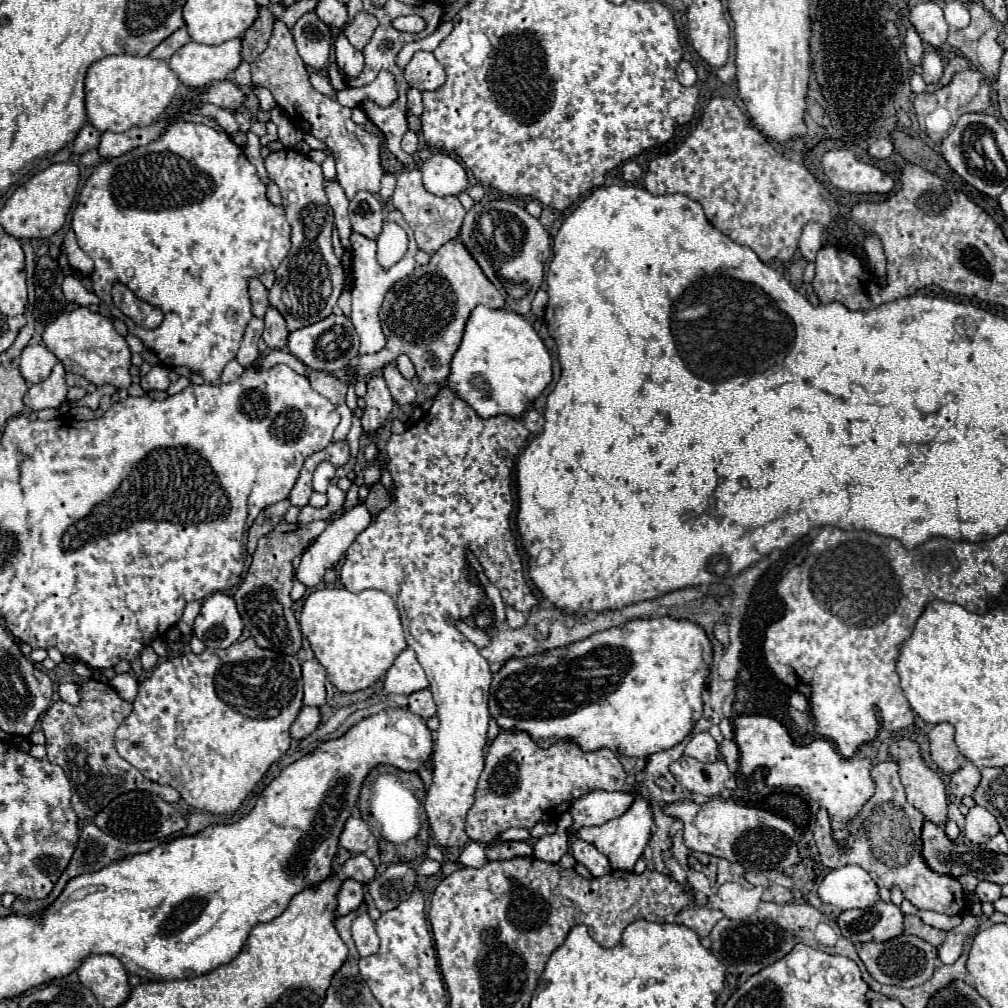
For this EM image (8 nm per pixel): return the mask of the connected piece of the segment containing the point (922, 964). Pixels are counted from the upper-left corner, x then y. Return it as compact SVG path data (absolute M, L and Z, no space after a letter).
M899 935L885 943L861 943L857 953L873 979L897 987L917 987L925 983L933 975L937 963L937 949L915 935Z

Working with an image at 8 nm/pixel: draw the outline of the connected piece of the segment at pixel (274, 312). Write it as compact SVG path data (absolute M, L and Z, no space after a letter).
M269 306L263 319L265 319L263 339L265 339L267 347L269 349L285 349L289 331L287 331L283 315L273 306Z

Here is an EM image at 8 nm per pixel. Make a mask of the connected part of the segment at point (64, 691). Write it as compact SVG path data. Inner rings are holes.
M63 683L63 685L59 685L59 697L61 697L65 703L77 705L77 703L79 703L77 689L79 689L77 683Z

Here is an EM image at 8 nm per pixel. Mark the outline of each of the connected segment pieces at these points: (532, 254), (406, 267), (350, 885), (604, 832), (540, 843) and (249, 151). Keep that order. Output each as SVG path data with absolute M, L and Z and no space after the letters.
M511 199L475 203L461 225L459 239L481 265L487 279L501 291L505 303L519 315L527 315L537 289L543 283L545 263L551 255L549 233L539 219L531 217L521 205Z
M395 209L391 213L387 213L387 221L395 221L397 225L403 225L403 229L407 231L409 235L409 251L405 253L405 257L395 263L393 267L389 269L383 269L377 259L375 259L375 251L377 251L377 239L367 239L363 235L357 235L357 233L351 233L351 257L353 257L353 289L351 289L351 295L353 295L353 313L351 313L351 321L359 333L359 339L361 339L361 347L359 347L359 353L377 353L385 347L385 335L381 331L381 323L379 323L379 307L383 303L383 297L385 293L389 291L391 285L395 285L399 279L407 277L413 269L415 269L415 253L417 253L417 243L415 243L415 237L413 237L413 231L411 227L407 225L407 221L403 219L403 215Z
M345 879L339 887L339 895L337 895L337 913L339 915L347 915L351 911L355 911L361 901L365 899L363 895L363 885L355 879Z
M641 783L633 785L633 795L635 795L635 801L631 803L631 807L621 817L611 819L601 826L583 827L575 833L575 836L591 843L591 845L595 845L603 855L607 855L613 869L633 871L635 861L641 857L641 853L643 853L643 849L645 849L645 845L651 837L653 813L651 813L649 801L641 793Z
M563 813L557 821L557 831L553 835L545 835L541 839L537 839L537 843L533 845L533 855L541 861L549 861L549 863L557 863L561 859L563 853L567 853L569 843L567 843L567 833L565 829L571 825L571 815Z
M247 133L247 147L245 147L245 155L247 159L257 167L257 173L259 177L263 179L263 183L269 181L269 175L265 171L265 165L263 165L263 157L261 157L261 145L259 145L259 137L255 133Z

